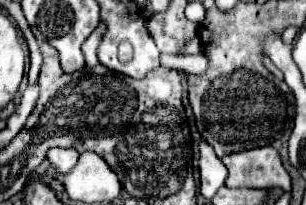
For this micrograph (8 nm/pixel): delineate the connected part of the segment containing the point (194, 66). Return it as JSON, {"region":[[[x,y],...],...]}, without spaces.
{"region":[[[203,53],[199,55],[177,55],[181,67],[177,71],[185,73],[185,75],[201,75],[207,71],[209,67],[209,59],[205,59]]]}

